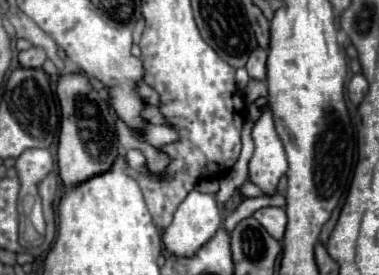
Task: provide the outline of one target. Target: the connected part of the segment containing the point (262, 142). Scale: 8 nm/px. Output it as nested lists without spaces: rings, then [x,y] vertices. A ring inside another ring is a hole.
[[[268,106],[260,108],[260,118],[252,126],[254,154],[250,158],[250,182],[262,188],[268,196],[276,192],[280,176],[288,170],[284,146],[274,130],[274,118]]]

